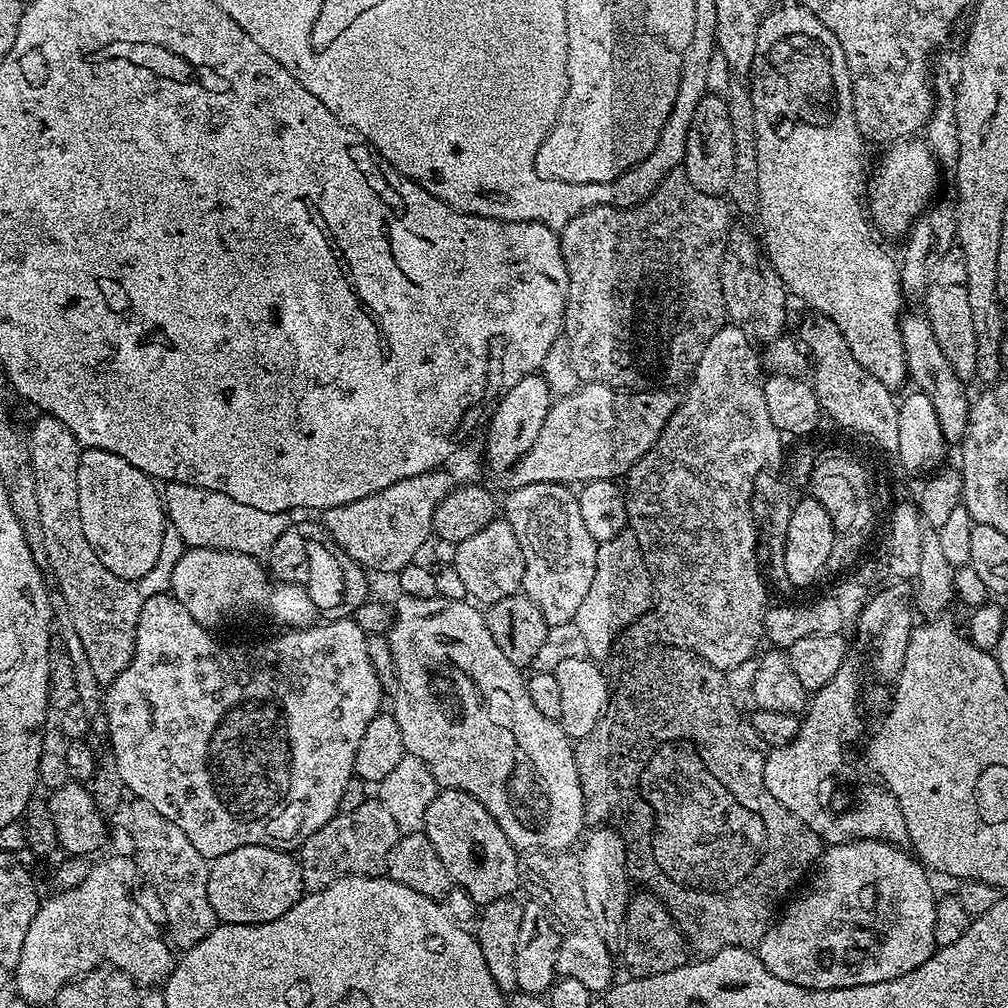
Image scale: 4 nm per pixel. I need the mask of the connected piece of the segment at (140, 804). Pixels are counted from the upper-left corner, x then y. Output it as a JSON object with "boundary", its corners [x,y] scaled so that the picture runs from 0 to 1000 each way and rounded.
{"boundary":[[[132,793],[130,797],[126,799],[127,821],[131,824],[135,857],[159,888],[159,897],[167,912],[165,932],[172,941],[188,941],[197,933],[204,931],[204,927],[208,927],[216,916],[212,899],[208,899],[206,886],[208,855],[192,841],[185,827],[177,819],[173,819],[169,812],[161,812],[161,808],[157,808],[157,804],[149,800],[149,796]]]}

